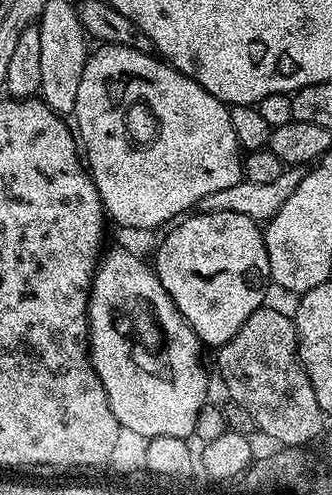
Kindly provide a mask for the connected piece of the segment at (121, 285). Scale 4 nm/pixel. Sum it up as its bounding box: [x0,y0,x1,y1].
[89,249,209,439]

